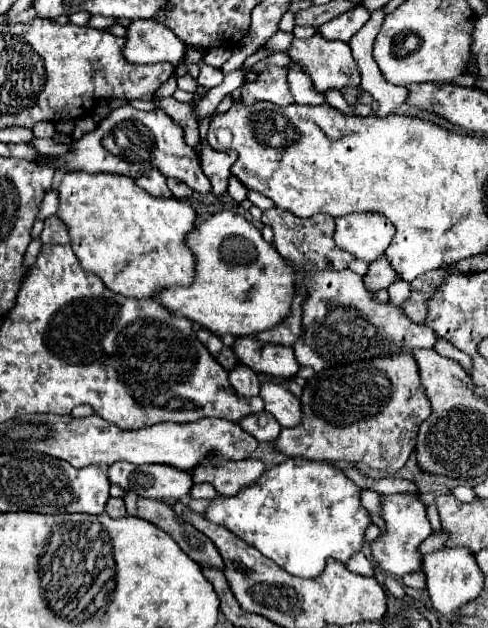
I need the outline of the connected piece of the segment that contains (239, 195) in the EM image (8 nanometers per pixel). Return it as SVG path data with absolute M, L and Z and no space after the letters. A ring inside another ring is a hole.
M231 175L228 182L227 192L237 202L241 203L247 198L247 188L237 177Z

